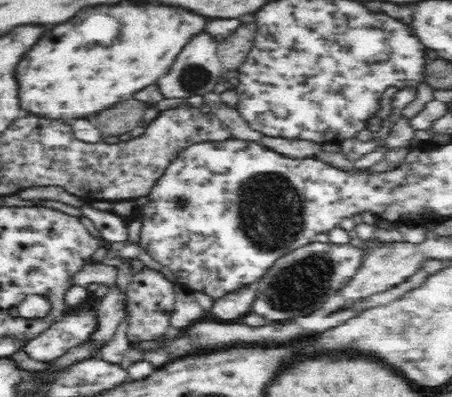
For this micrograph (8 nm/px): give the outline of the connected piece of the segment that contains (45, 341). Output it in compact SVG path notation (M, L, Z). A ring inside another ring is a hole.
M93 304L88 308L72 310L44 331L42 336L28 341L22 349L34 361L51 363L89 341L97 327L95 315Z

